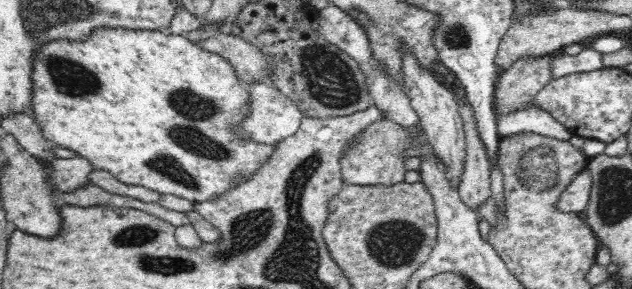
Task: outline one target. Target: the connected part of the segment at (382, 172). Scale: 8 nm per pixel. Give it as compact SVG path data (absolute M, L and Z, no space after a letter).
M390 118L373 124L354 145L341 162L342 182L355 187L391 187L403 182L405 176L405 160L401 152L411 147L409 133Z

